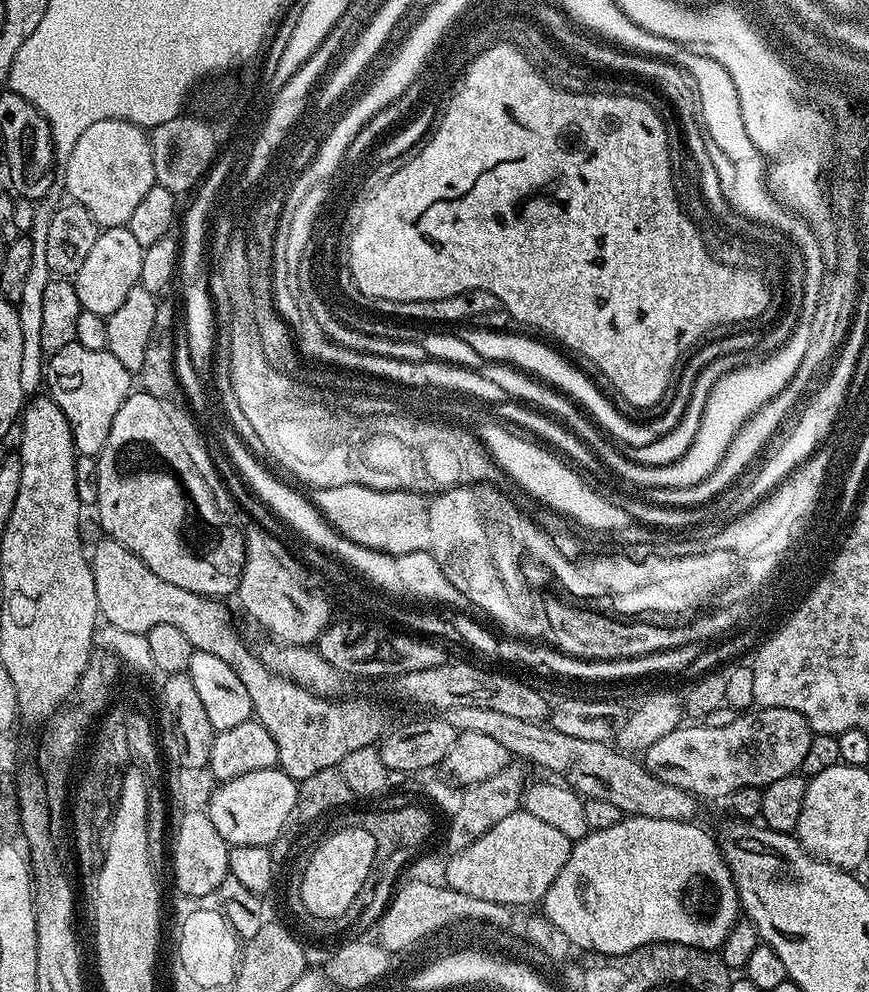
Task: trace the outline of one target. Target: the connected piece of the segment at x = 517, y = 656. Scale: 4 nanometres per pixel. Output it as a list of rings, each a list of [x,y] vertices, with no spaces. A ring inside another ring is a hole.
[[[453,615],[451,617],[451,622],[455,628],[456,635],[460,640],[463,639],[470,649],[492,660],[498,660],[508,664],[516,664],[532,670],[538,669],[542,672],[550,672],[564,678],[596,682],[598,680],[624,680],[626,678],[638,678],[640,676],[648,676],[650,674],[668,676],[670,671],[678,670],[678,668],[674,668],[672,650],[655,652],[652,655],[642,655],[634,659],[582,660],[574,656],[566,655],[564,652],[552,646],[546,648],[542,646],[544,644],[535,644],[522,639],[515,639],[510,636],[501,636],[502,638],[496,638],[480,623],[466,616]]]

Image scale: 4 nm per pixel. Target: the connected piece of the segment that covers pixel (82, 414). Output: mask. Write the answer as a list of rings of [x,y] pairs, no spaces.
[[[75,343],[62,346],[62,350],[47,357],[46,392],[54,402],[58,402],[62,414],[66,414],[66,422],[70,422],[74,446],[79,455],[94,457],[100,455],[106,446],[106,438],[110,438],[110,426],[114,426],[114,414],[118,414],[122,402],[126,402],[133,388],[133,373],[128,372],[126,366],[122,366],[122,362],[118,362],[118,358],[114,358],[114,354],[110,354],[107,350],[86,350],[86,346]]]

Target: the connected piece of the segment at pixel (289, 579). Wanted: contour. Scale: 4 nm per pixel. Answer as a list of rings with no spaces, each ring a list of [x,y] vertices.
[[[256,522],[249,525],[249,528],[243,529],[246,562],[238,589],[241,606],[272,635],[269,637],[285,644],[315,645],[329,624],[333,623],[333,605],[327,596],[313,590],[308,584],[309,589],[300,584],[295,570],[288,565],[289,550],[287,552],[264,529],[267,527]]]

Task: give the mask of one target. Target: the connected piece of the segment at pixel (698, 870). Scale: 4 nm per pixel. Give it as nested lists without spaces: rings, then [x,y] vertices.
[[[624,816],[607,830],[597,832],[589,830],[582,839],[573,843],[566,866],[562,866],[562,870],[558,870],[558,878],[554,878],[550,890],[546,890],[542,901],[544,919],[550,921],[554,926],[558,926],[558,930],[562,930],[562,934],[566,934],[569,945],[573,949],[580,948],[579,950],[584,952],[597,952],[603,956],[625,956],[647,944],[681,944],[701,948],[707,952],[723,948],[730,930],[736,925],[736,921],[741,919],[740,899],[736,883],[730,874],[730,866],[724,861],[724,856],[720,852],[717,837],[712,837],[706,829],[699,828],[698,825],[699,823],[696,822],[687,824],[686,822],[670,822],[662,818]]]

